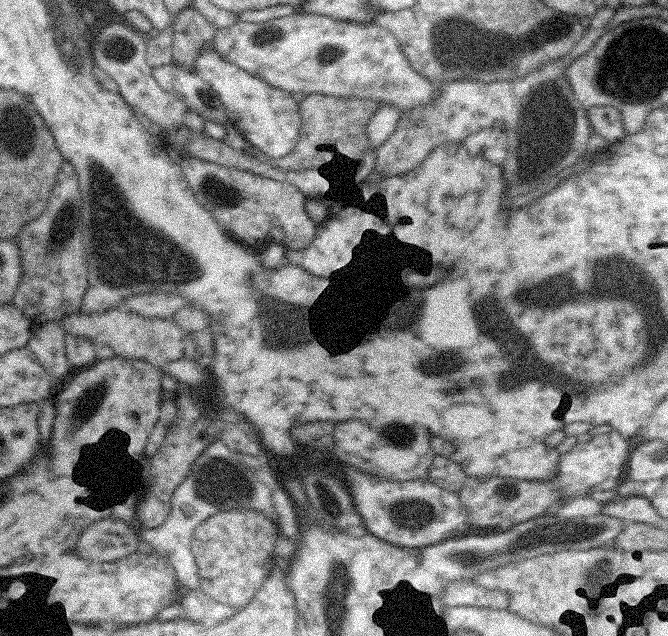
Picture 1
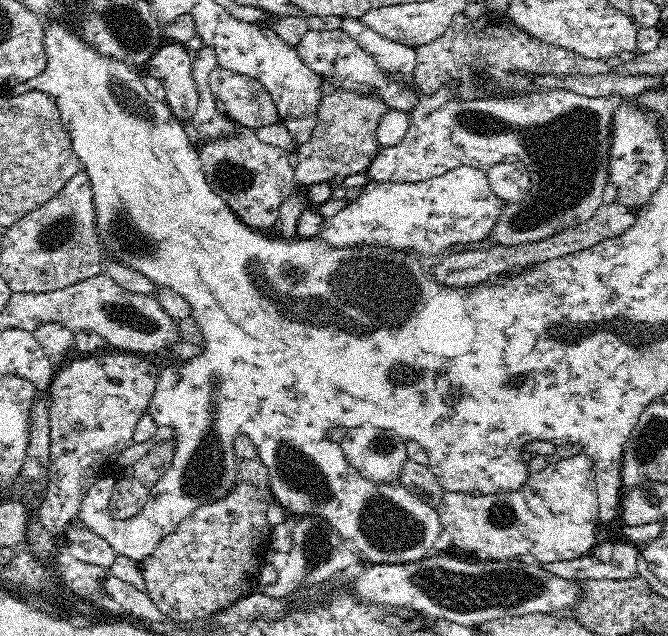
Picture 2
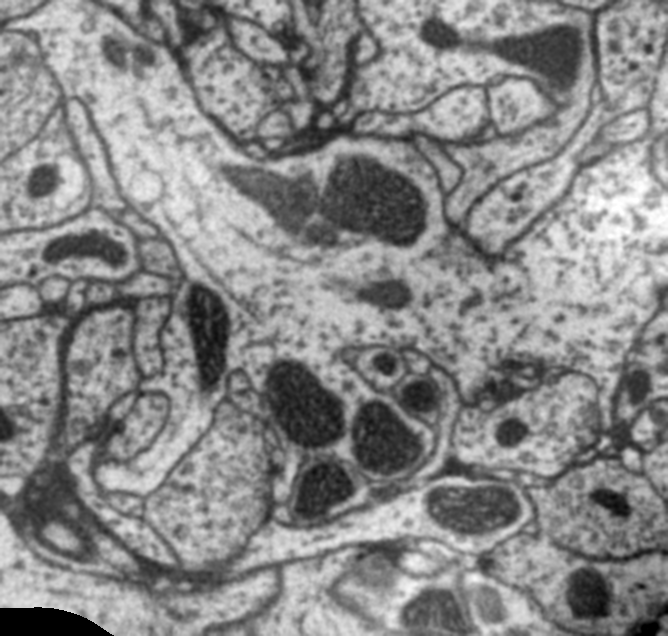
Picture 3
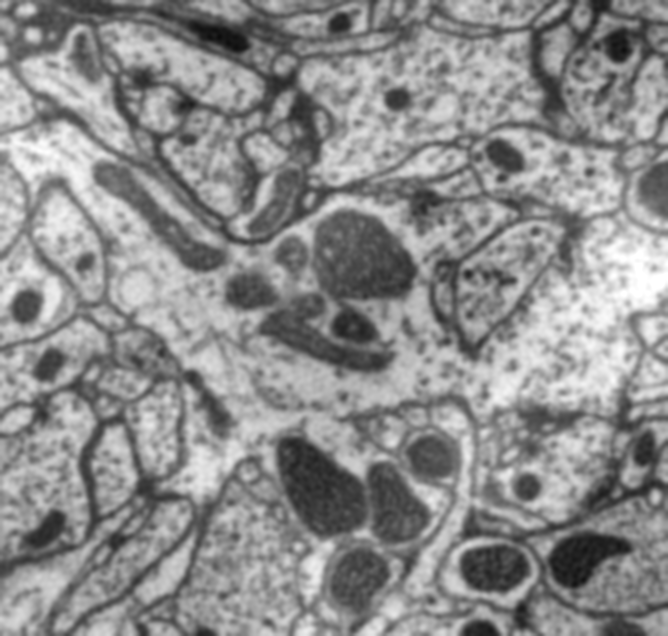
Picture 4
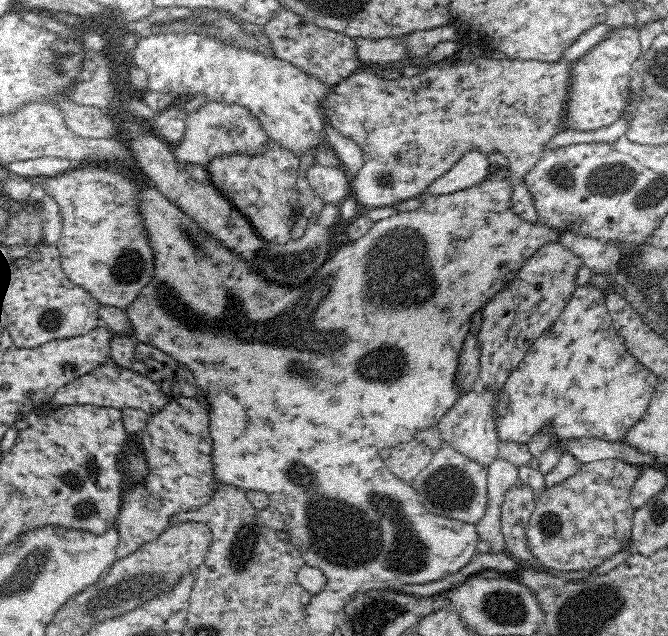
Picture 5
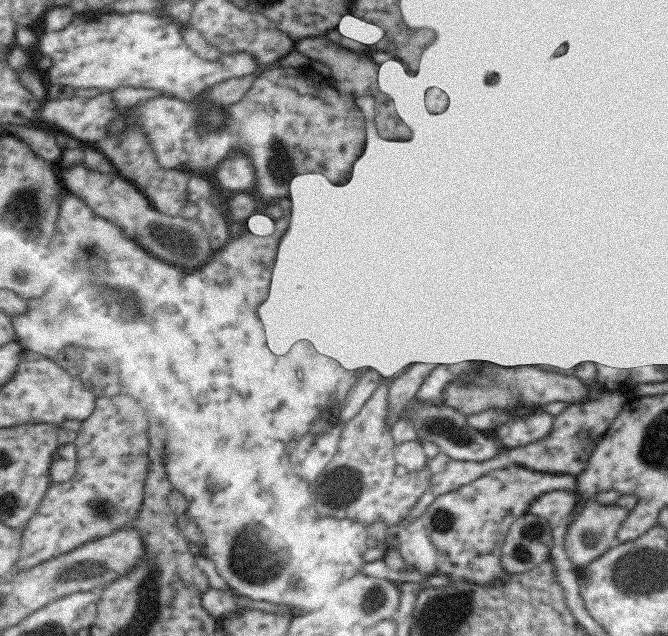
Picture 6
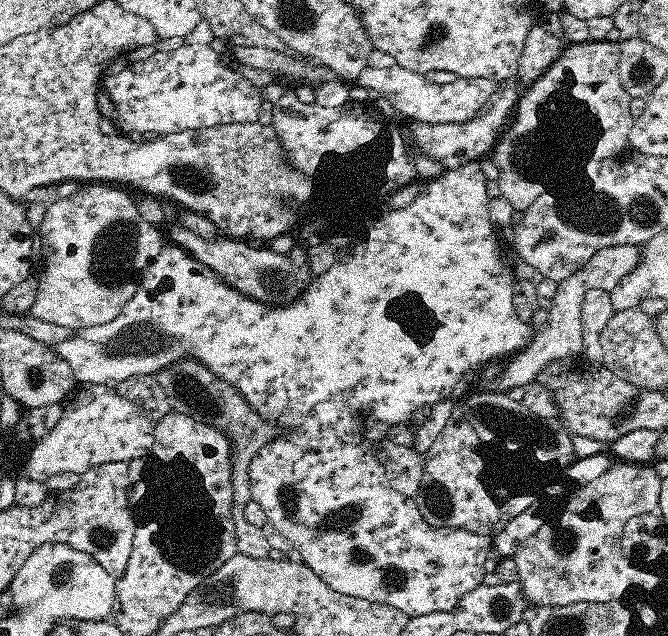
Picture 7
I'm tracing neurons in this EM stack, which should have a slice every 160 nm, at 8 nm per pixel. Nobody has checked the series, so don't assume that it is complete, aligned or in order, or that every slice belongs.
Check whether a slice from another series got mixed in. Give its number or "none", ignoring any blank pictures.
none

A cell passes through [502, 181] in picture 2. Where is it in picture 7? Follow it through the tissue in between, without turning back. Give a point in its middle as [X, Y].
[619, 202]

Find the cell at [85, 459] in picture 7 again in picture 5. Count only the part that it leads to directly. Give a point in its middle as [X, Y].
[112, 387]

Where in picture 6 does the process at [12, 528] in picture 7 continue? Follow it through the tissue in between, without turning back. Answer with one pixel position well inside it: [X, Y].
[5, 474]

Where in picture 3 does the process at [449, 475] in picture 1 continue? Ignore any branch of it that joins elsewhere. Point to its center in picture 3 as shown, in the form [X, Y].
[416, 392]

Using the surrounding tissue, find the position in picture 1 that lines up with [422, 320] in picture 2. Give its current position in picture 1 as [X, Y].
[420, 323]

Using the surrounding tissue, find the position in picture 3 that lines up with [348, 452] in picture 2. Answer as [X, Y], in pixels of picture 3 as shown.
[357, 374]

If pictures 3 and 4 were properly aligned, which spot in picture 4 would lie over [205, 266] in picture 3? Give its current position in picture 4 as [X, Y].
[211, 356]

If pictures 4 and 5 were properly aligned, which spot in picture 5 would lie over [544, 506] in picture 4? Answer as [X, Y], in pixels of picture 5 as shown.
[569, 551]

